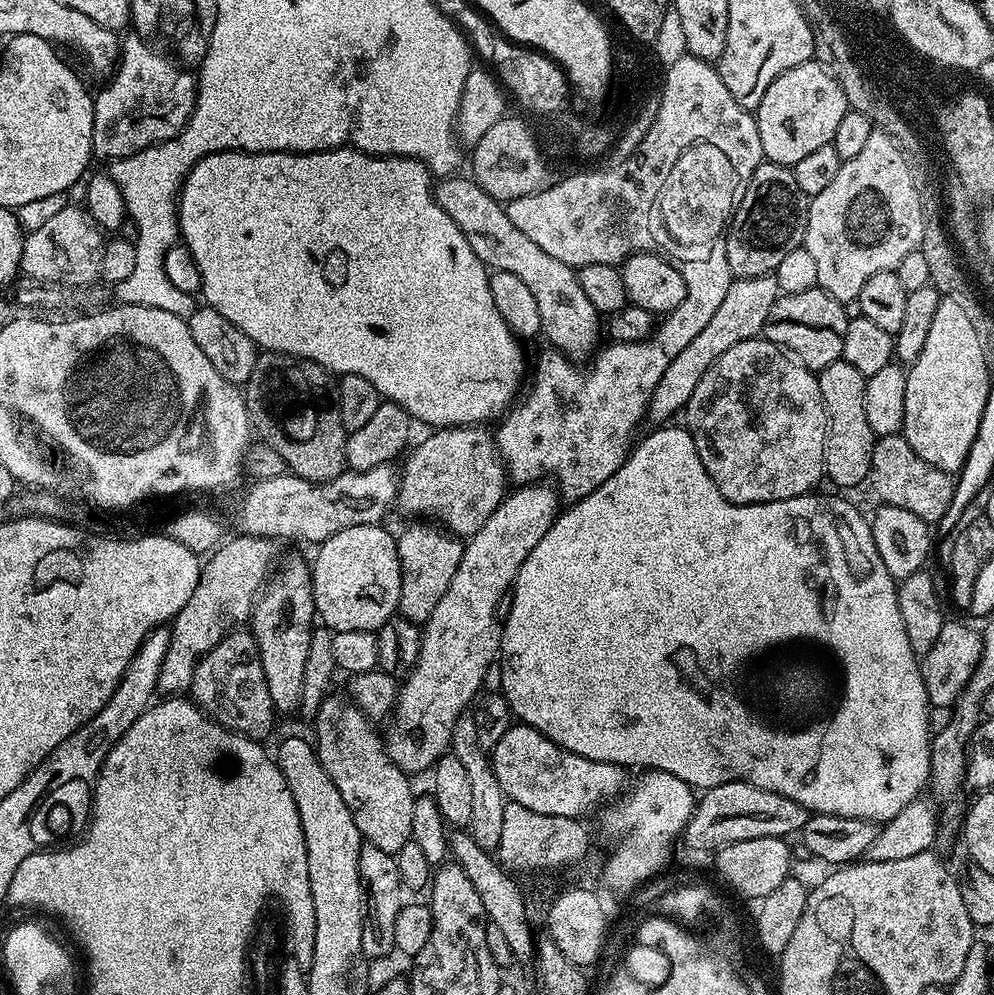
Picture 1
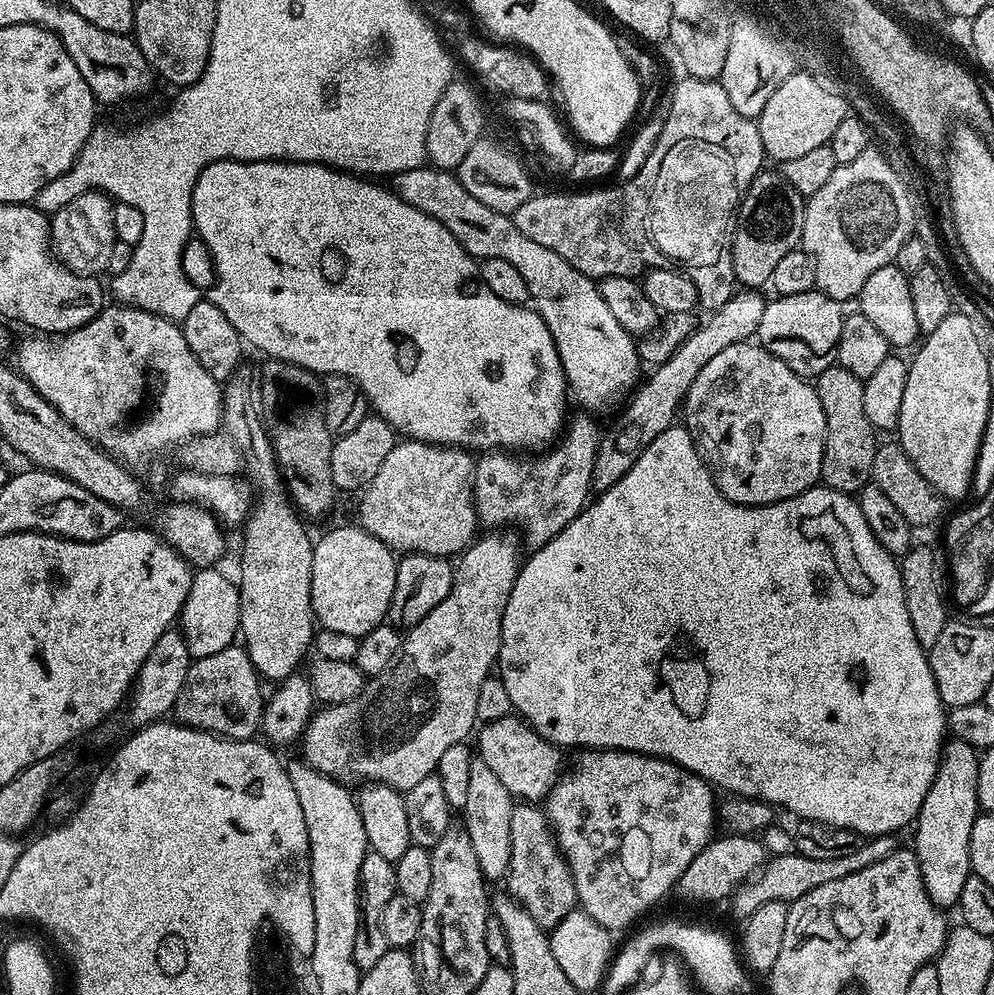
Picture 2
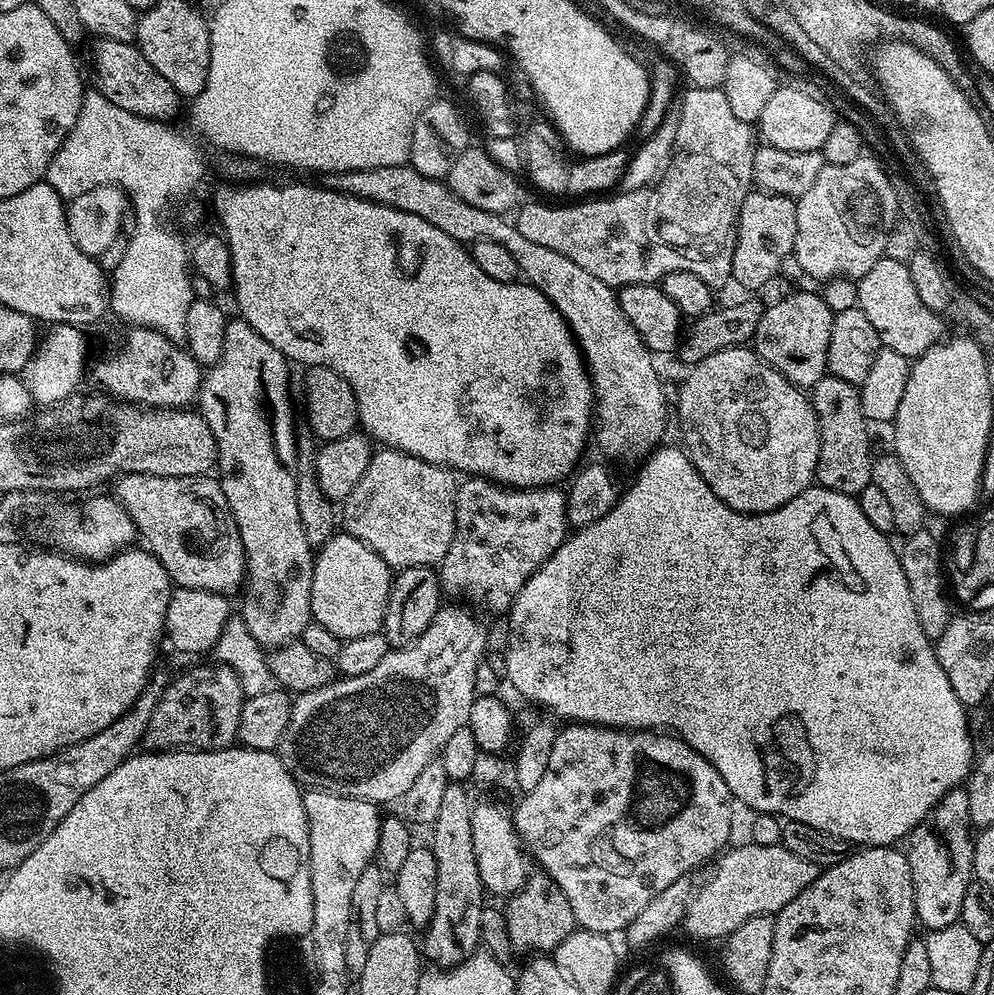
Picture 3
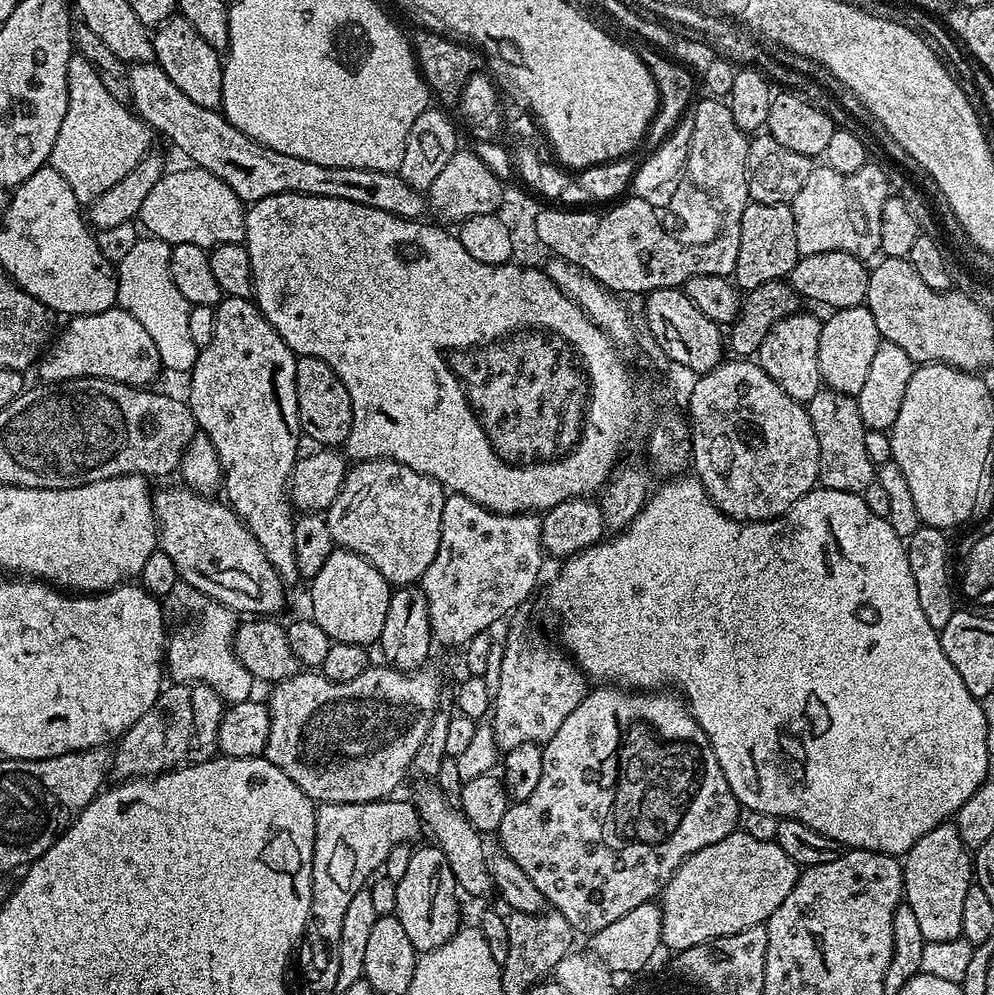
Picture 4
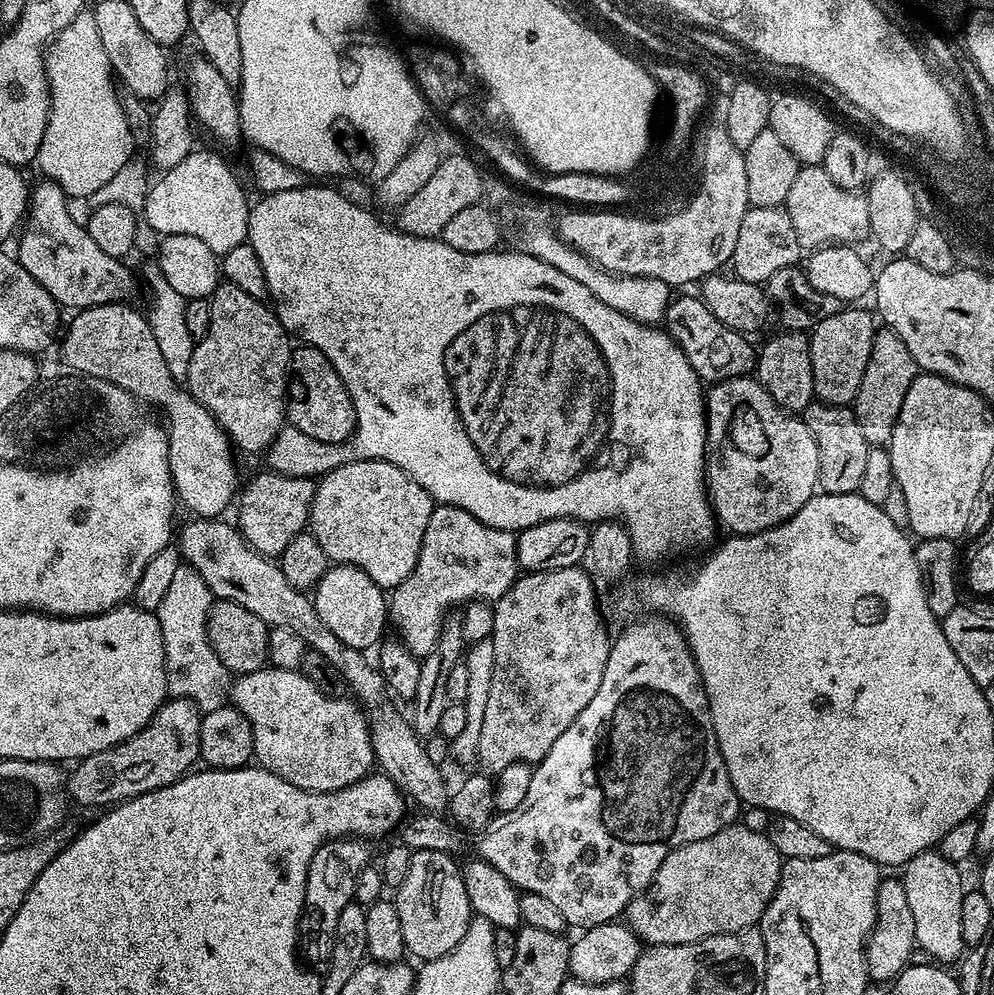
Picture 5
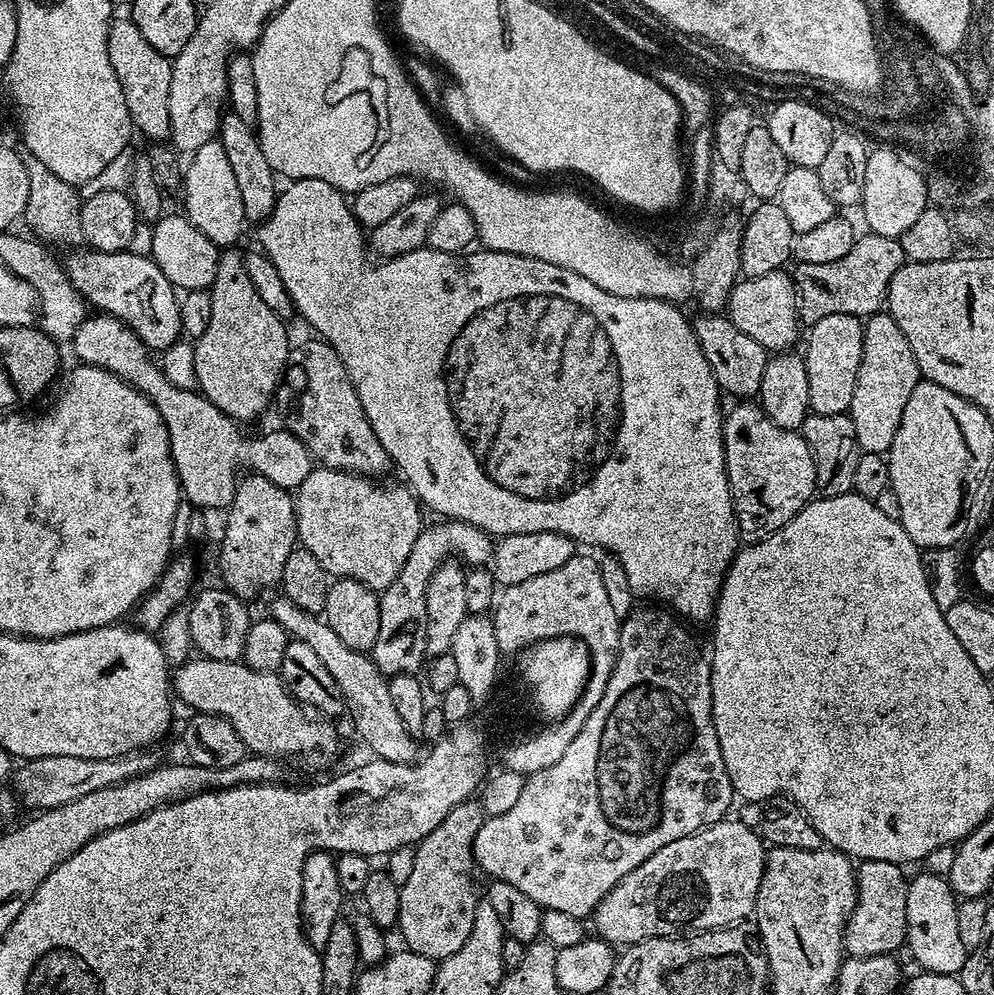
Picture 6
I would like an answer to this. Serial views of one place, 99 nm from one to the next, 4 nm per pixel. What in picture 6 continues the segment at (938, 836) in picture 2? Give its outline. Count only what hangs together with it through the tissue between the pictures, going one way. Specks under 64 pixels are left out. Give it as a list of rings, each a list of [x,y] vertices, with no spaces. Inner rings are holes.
[[[921,871],[908,881],[906,894],[906,952],[916,959],[917,969],[956,976],[969,952],[958,935],[958,897],[943,876]]]

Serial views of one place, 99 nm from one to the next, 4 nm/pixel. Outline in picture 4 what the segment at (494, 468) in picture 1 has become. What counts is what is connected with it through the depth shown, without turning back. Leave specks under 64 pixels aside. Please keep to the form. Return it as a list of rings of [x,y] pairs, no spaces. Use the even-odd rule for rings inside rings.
[[[361,460],[353,463],[342,482],[342,490],[338,494],[338,498],[334,498],[334,502],[326,513],[333,545],[337,549],[353,552],[362,558],[366,558],[366,562],[370,562],[370,566],[374,566],[374,570],[378,570],[378,574],[382,574],[382,578],[386,578],[388,583],[393,586],[415,585],[426,574],[430,562],[434,562],[434,554],[438,554],[438,542],[442,536],[442,506],[444,505],[445,495],[446,489],[437,480],[426,474],[418,474],[418,470],[410,470],[410,466],[402,466],[393,460]]]

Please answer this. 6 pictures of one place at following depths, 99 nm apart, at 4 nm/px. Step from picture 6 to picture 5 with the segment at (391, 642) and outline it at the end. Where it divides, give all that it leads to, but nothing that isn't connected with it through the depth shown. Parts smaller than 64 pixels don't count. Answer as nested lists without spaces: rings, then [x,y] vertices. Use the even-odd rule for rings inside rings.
[[[436,504],[430,522],[426,522],[422,550],[410,578],[391,589],[387,597],[391,627],[396,627],[395,635],[416,657],[426,657],[436,648],[452,604],[460,606],[478,599],[494,602],[510,590],[517,577],[513,533],[486,526],[458,506]]]

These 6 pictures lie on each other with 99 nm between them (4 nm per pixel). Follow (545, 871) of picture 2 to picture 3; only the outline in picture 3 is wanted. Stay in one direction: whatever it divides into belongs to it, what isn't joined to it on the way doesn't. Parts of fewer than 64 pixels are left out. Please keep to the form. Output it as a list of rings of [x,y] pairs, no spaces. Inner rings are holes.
[[[539,870],[529,871],[528,880],[512,896],[507,897],[502,911],[506,918],[506,930],[510,930],[510,942],[517,953],[551,954],[571,933],[577,931],[574,910],[566,902],[566,894],[558,890],[558,882]]]

